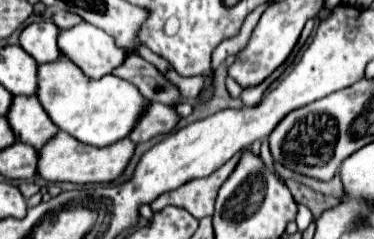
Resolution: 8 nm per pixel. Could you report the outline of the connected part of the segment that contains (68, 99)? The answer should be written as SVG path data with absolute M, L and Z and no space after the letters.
M68 59L44 63L38 67L38 93L42 107L50 119L62 129L80 139L82 143L94 147L108 147L120 139L126 139L140 121L142 111L148 107L148 99L132 87L132 83L116 77L104 75L104 79L90 79L84 71L70 63Z

